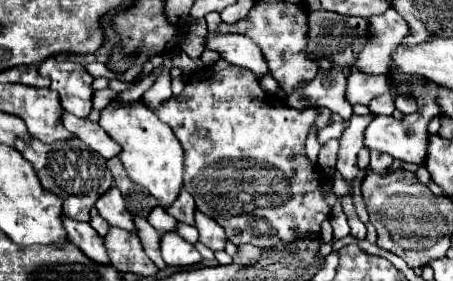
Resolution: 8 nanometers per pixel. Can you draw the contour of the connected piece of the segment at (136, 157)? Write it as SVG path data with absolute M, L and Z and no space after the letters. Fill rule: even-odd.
M111 102L99 120L101 128L123 148L119 160L127 176L151 196L157 198L161 208L167 208L179 196L183 188L183 148L175 138L171 126L161 122L147 106L139 102L117 104Z

